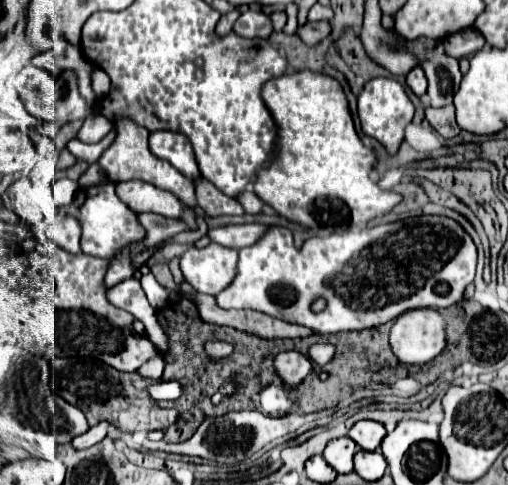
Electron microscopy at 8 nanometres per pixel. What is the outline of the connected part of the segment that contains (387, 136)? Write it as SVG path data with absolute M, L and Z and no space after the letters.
M375 77L371 81L365 83L363 91L359 93L359 121L361 121L361 129L365 135L375 137L379 143L383 143L387 147L389 153L395 153L403 141L403 131L405 125L413 119L413 103L409 101L403 85L395 79L389 77Z

